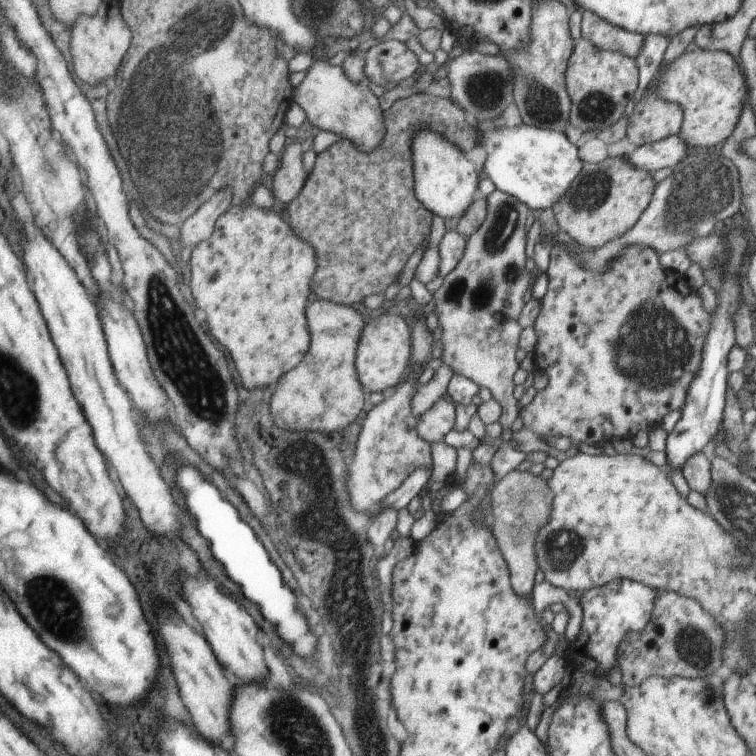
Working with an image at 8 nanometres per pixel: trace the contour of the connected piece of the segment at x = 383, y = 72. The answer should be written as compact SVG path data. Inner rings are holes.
M397 40L376 44L364 54L364 60L367 83L376 86L387 87L392 82L402 84L424 70L416 54L406 43Z

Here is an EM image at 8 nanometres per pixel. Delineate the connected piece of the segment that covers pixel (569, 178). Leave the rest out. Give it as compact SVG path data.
M491 123L484 132L478 131L478 139L478 143L481 143L488 155L484 165L486 176L492 180L495 188L513 195L537 212L552 208L564 194L569 192L584 170L584 163L578 156L578 148L568 140L563 131L542 130L542 127L526 126L524 123L522 126L505 125L502 128L494 128Z

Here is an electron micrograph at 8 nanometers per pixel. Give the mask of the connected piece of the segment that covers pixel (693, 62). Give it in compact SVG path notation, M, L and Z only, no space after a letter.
M694 50L684 51L664 70L664 78L656 84L654 92L682 108L683 121L678 135L690 148L710 148L728 140L744 111L746 82L740 66L733 55L726 51Z

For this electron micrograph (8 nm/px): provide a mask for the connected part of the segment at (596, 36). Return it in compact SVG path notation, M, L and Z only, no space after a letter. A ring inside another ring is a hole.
M583 11L581 21L581 36L584 39L590 40L597 48L608 51L622 51L628 50L628 48L636 48L636 54L631 56L636 58L641 53L642 45L645 44L645 35L640 33L628 34L624 30L618 30L616 25L603 19L601 15L592 11Z

